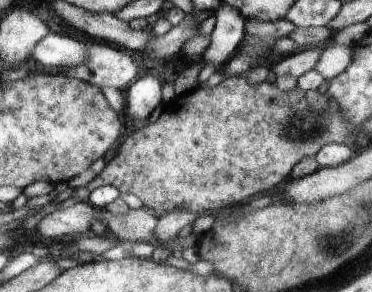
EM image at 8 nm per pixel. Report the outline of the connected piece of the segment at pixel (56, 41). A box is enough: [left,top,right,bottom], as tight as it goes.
[29,33,87,67]

